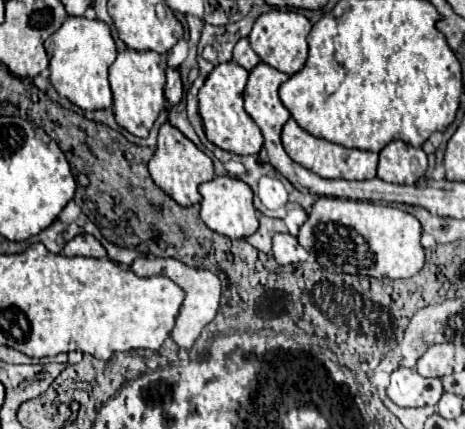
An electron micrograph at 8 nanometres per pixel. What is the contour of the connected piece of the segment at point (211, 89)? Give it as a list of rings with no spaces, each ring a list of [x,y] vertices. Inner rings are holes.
[[[236,61],[220,63],[208,75],[204,87],[198,93],[198,109],[204,121],[204,131],[208,141],[220,149],[236,155],[256,155],[262,149],[262,133],[254,119],[244,111],[244,89],[248,81],[248,71]]]

